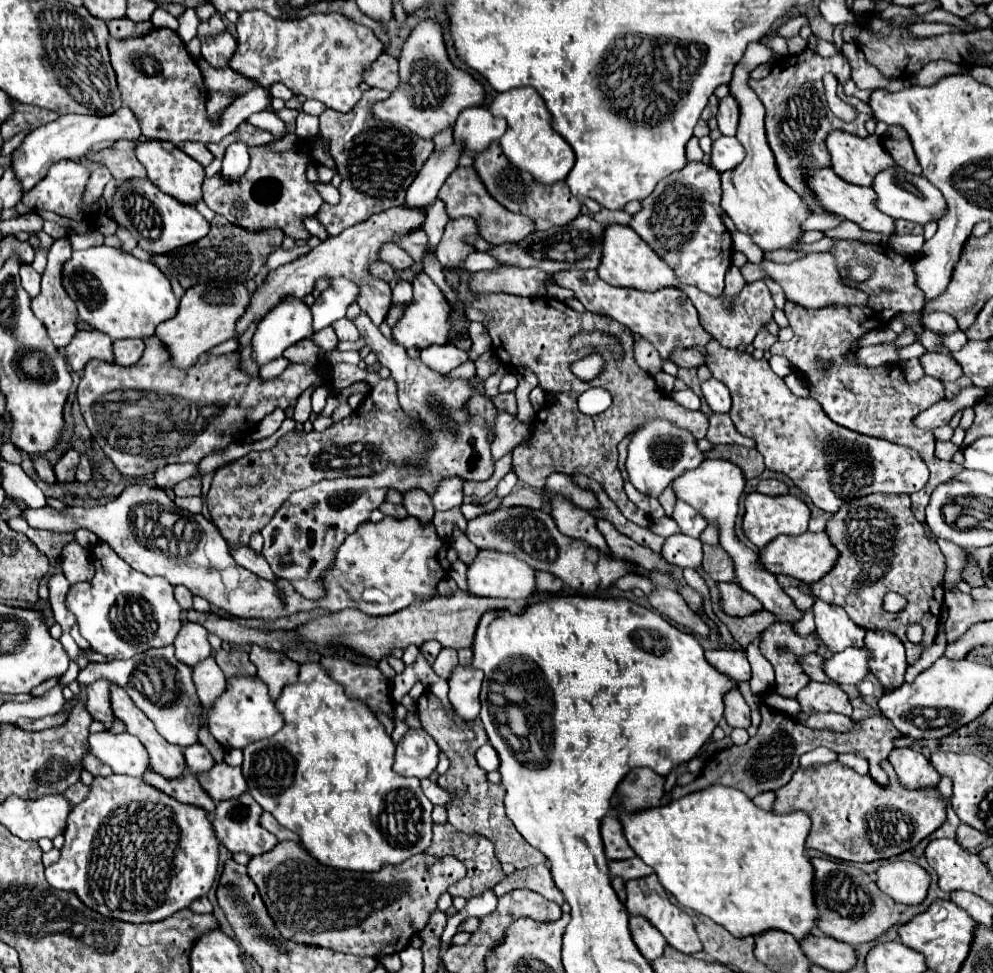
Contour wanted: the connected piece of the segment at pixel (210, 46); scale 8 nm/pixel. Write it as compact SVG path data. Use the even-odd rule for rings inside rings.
M224 31L220 35L214 35L214 37L200 39L200 43L202 43L202 47L200 47L202 55L210 65L228 67L228 59L236 51L236 39L228 31Z

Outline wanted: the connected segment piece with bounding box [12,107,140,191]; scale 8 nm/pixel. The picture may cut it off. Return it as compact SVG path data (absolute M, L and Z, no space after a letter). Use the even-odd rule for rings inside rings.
M120 107L116 113L108 117L94 117L94 115L62 115L56 121L34 129L22 143L22 147L12 155L12 169L18 175L24 191L32 189L40 179L44 179L48 167L62 159L80 159L88 153L94 143L100 141L116 141L116 139L138 139L140 137L140 123L128 107Z

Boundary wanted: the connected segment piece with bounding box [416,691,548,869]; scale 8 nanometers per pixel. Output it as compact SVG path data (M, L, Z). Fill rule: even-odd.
M426 691L420 701L416 703L418 707L418 715L420 715L420 723L422 729L428 731L428 735L432 735L432 739L436 739L436 743L440 745L440 751L444 751L450 759L450 767L444 775L438 777L438 785L448 791L452 795L450 803L446 805L448 811L448 821L458 829L458 831L466 831L466 833L480 833L484 837L488 837L494 845L496 845L496 859L500 863L512 863L516 869L526 869L530 865L536 863L546 863L548 859L536 851L532 845L528 845L522 835L514 829L512 821L506 817L504 811L504 789L500 785L492 785L486 781L486 771L478 767L474 753L478 747L482 747L488 739L484 735L484 739L476 739L474 733L474 725L458 719L458 715L450 717L446 715L444 705L440 703L440 699Z

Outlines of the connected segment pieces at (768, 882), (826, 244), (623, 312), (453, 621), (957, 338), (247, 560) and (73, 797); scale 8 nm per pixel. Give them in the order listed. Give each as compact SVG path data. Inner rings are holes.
M710 785L702 791L696 791L696 793L690 793L682 799L676 799L672 801L670 805L664 805L664 807L654 807L654 809L648 809L648 811L638 811L636 815L620 815L620 823L624 827L624 833L626 833L626 839L630 843L630 847L634 849L634 853L646 863L650 865L662 887L672 893L676 897L676 901L696 913L702 913L706 917L710 917L714 923L722 925L724 929L728 929L734 937L742 939L742 937L756 937L756 935L762 935L770 929L778 929L778 931L784 931L784 933L790 933L796 941L802 941L806 939L812 929L816 927L816 921L818 921L818 911L816 911L816 901L814 901L814 895L812 895L812 863L810 863L810 857L806 853L806 837L810 833L810 827L812 827L812 821L810 817L804 813L804 811L796 811L796 813L784 813L784 815L776 815L772 811L762 811L760 807L756 807L742 791L736 791L734 787L726 787L726 785Z
M824 237L824 239L820 239L818 243L802 245L802 249L806 249L806 255L808 255L808 253L814 253L814 251L828 251L828 249L832 249L834 243L836 243L836 239L828 239L828 237Z
M560 271L554 277L560 287L572 289L576 293L576 299L588 311L592 313L606 311L612 319L620 321L624 327L648 339L658 349L662 359L666 359L676 347L706 347L706 343L712 339L712 335L702 329L696 307L678 289L660 289L654 293L644 293L644 291L612 287L604 283L596 271Z
M456 589L450 595L432 595L432 599L412 603L410 607L396 611L392 615L384 617L370 617L358 609L344 609L328 617L320 617L312 623L308 623L304 629L300 629L296 635L304 637L306 641L318 643L318 645L328 645L328 643L344 643L352 647L354 651L380 661L388 657L394 649L406 649L408 645L422 645L430 639L436 639L442 643L442 647L472 647L472 639L480 621L480 615L486 611L496 611L496 609L506 609L512 613L524 613L528 605L532 605L534 599L524 599L524 601L512 601L512 599L488 599L488 597L478 597L468 591Z
M954 331L954 333L948 333L948 337L944 337L944 345L946 345L946 349L950 349L950 351L962 349L964 343L966 343L966 337L964 337L962 331Z
M250 547L232 549L232 555L234 555L234 559L236 559L238 565L242 565L244 569L256 573L258 577L264 577L264 579L268 579L268 581L276 581L276 579L278 579L278 577L274 575L274 571L270 569L268 561L266 561L262 555L254 553Z
M76 783L76 785L72 785L70 787L70 791L68 793L62 793L66 799L68 799L68 803L70 803L70 807L76 807L78 803L82 803L84 801L84 797L88 795L88 787L84 785L84 783Z

